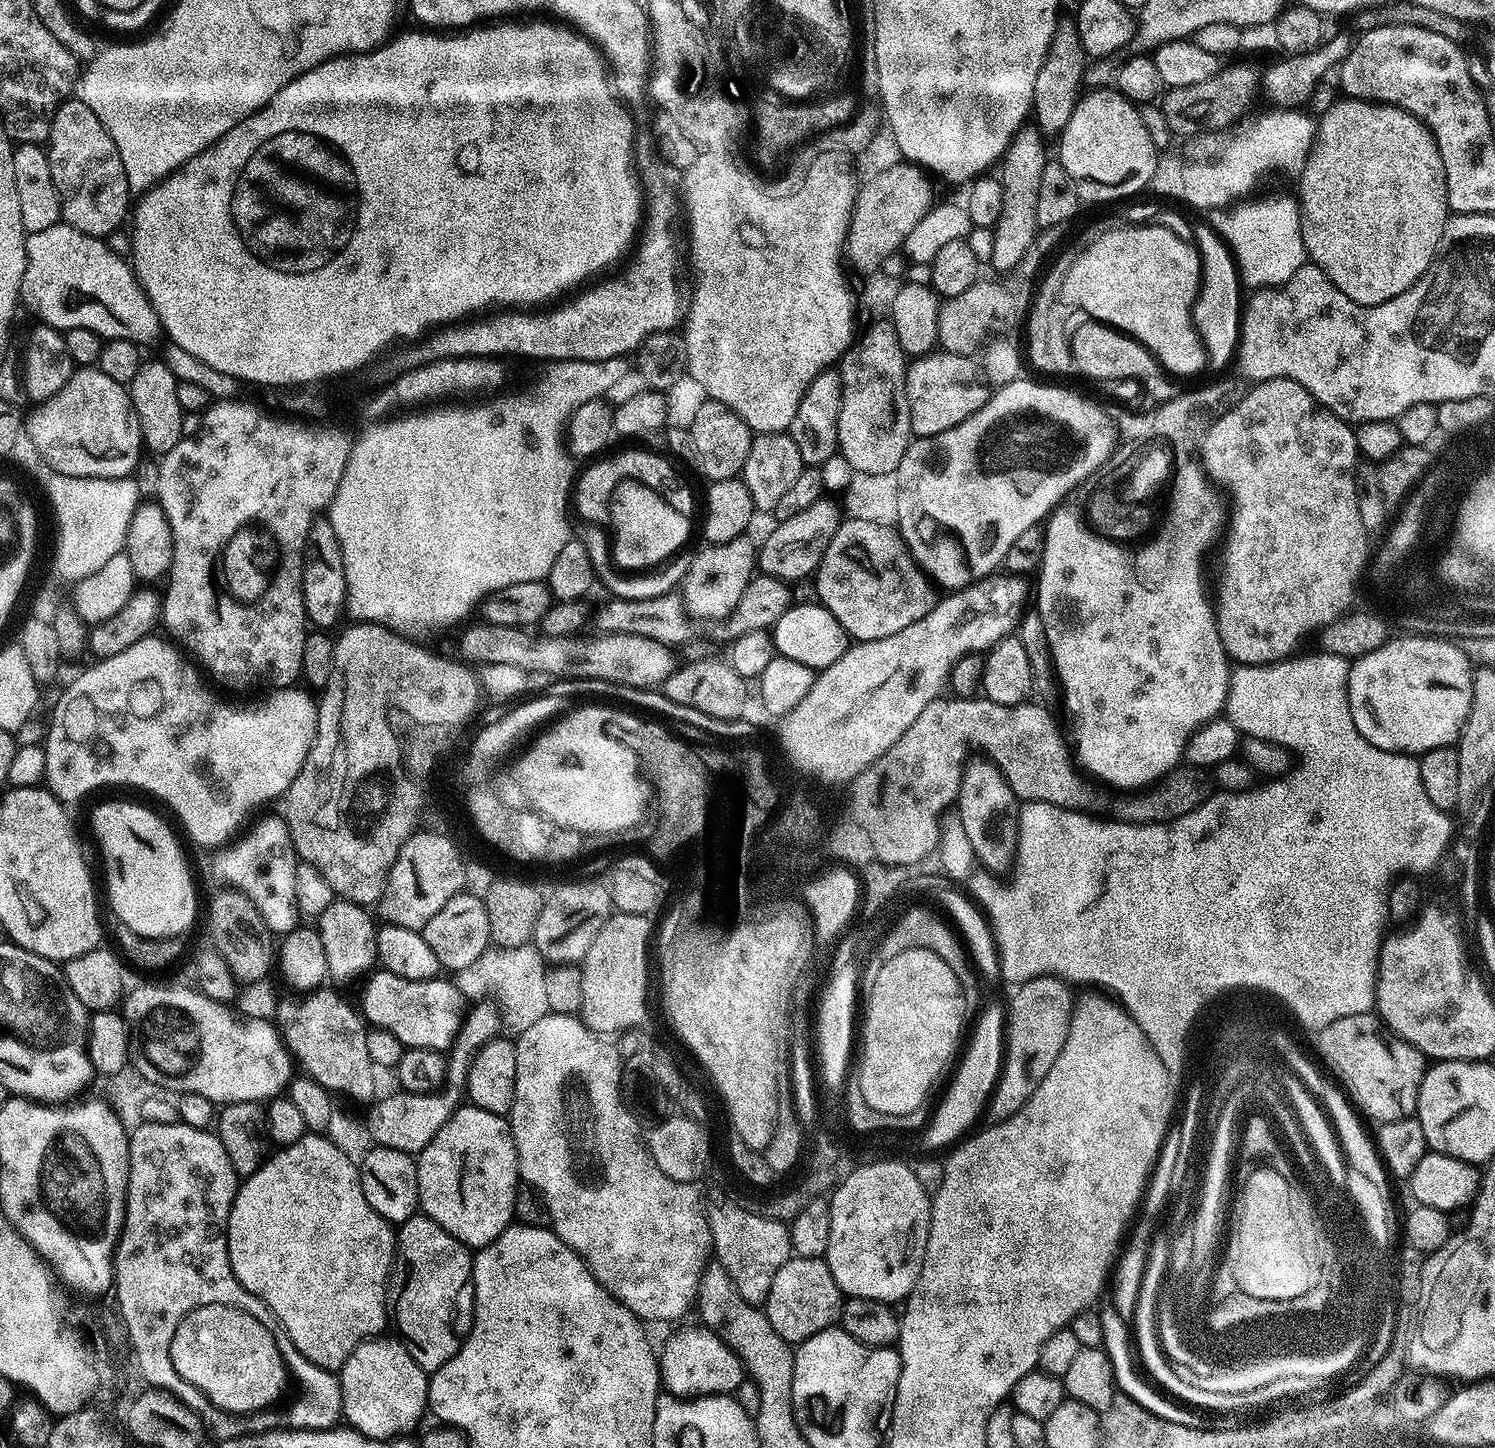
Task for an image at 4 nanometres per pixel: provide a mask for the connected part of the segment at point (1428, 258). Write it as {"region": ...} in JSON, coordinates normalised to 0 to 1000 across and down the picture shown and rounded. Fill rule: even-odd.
{"region":[[[894,68],[886,79],[882,81],[880,86],[880,95],[878,97],[878,103],[872,110],[872,115],[869,122],[870,155],[874,179],[882,184],[887,189],[887,192],[890,192],[890,195],[892,195],[892,198],[895,198],[895,200],[900,203],[900,206],[911,211],[919,211],[930,206],[935,206],[935,203],[943,200],[943,198],[946,198],[946,195],[948,195],[948,192],[954,189],[957,181],[961,180],[961,173],[965,167],[966,157],[970,148],[967,117],[965,115],[965,106],[962,106],[962,101],[961,96],[958,95],[958,90],[947,80],[944,80],[940,76],[934,75],[931,72],[920,72],[918,69]]]}

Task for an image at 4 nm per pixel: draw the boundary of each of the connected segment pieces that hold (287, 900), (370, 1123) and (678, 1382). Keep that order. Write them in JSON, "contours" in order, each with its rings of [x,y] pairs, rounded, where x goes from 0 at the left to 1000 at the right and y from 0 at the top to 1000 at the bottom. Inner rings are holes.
{"contours":[[[[185,562],[174,566],[165,575],[143,590],[145,590],[143,602],[150,610],[148,611],[164,617],[166,622],[170,623],[180,644],[185,646],[193,646],[201,637],[199,619],[201,594],[196,586],[193,569],[188,563]]],[[[270,753],[265,754],[265,756],[257,758],[254,758],[249,760],[247,764],[249,765],[243,771],[243,774],[249,789],[252,792],[280,797],[302,771],[305,766],[306,760],[304,756],[296,756],[296,754],[285,756]]],[[[465,916],[451,921],[440,935],[441,952],[443,958],[447,959],[455,965],[466,964],[486,964],[492,962],[493,957],[499,952],[498,941],[492,936],[474,917]]]]}

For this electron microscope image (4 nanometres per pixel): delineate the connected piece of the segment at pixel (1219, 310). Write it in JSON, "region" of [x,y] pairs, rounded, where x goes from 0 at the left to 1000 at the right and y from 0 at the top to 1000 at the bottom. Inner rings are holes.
{"region":[[[805,154],[799,157],[798,168],[803,180],[803,200],[797,211],[797,223],[805,238],[807,253],[817,255],[826,247],[829,238],[829,219],[831,218],[831,198],[829,189],[821,169],[815,162]]]}

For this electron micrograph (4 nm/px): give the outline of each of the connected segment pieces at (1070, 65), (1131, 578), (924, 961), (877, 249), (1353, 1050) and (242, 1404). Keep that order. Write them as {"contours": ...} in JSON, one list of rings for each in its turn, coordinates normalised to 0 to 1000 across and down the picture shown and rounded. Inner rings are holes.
{"contours":[[[[710,13],[705,21],[705,26],[702,29],[702,35],[697,43],[697,48],[694,48],[694,54],[692,54],[692,68],[690,79],[692,88],[696,92],[708,93],[712,90],[713,84],[716,84],[716,79],[718,79],[718,73],[724,66],[726,39],[724,26],[721,26],[719,13]]],[[[795,322],[792,323],[792,326],[789,326],[789,329],[787,331],[786,336],[783,338],[783,342],[780,345],[783,349],[783,355],[779,367],[776,368],[775,372],[773,373],[771,378],[767,378],[765,381],[761,381],[761,383],[751,381],[750,379],[744,378],[743,376],[738,376],[738,374],[728,370],[727,367],[724,367],[722,365],[718,355],[704,353],[698,363],[698,382],[694,393],[696,401],[693,403],[692,420],[692,422],[696,423],[697,430],[700,434],[700,440],[702,441],[702,452],[704,454],[706,469],[710,476],[710,482],[714,485],[715,490],[720,492],[719,521],[721,523],[722,527],[731,537],[736,536],[740,541],[744,541],[746,544],[765,546],[773,541],[774,539],[777,538],[781,533],[784,532],[790,527],[795,508],[808,497],[814,497],[819,492],[819,485],[821,482],[823,454],[817,446],[817,441],[815,438],[813,432],[812,417],[809,410],[808,412],[805,410],[805,398],[803,396],[803,388],[805,384],[805,381],[813,372],[813,367],[815,367],[815,370],[817,365],[817,343],[815,342],[813,343],[813,341],[814,342],[811,335],[807,331],[805,323]]],[[[607,655],[592,664],[585,677],[585,682],[579,685],[579,689],[578,724],[575,727],[574,740],[578,758],[581,757],[581,760],[583,760],[586,765],[591,765],[591,768],[607,768],[607,765],[614,767],[613,762],[615,764],[621,759],[623,748],[628,744],[629,740],[639,727],[639,720],[642,718],[642,712],[646,704],[644,684],[637,670],[627,659],[622,656]]],[[[601,112],[590,117],[586,122],[581,122],[575,128],[567,157],[566,180],[575,189],[589,186],[589,182],[595,175],[603,173],[606,162],[619,151],[625,140],[621,124],[622,122],[619,117],[609,112]]],[[[918,699],[895,703],[890,716],[890,727],[885,737],[894,740],[904,762],[913,771],[923,776],[942,773],[947,767],[948,756],[954,740],[954,731],[946,722],[936,718]]],[[[138,901],[127,905],[119,913],[119,919],[116,919],[116,924],[114,924],[114,941],[116,941],[116,946],[124,954],[138,963],[140,970],[149,973],[150,975],[176,975],[177,972],[171,970],[171,923],[182,923],[173,910],[165,907],[165,905],[159,905],[157,902],[151,901]]]]}

